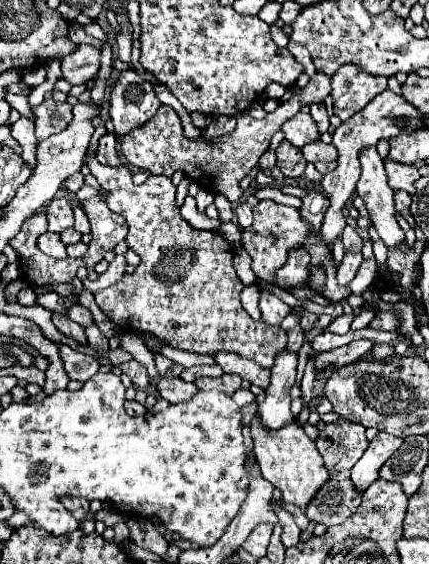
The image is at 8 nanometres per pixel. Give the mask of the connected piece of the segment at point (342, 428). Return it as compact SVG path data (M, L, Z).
M339 418L337 422L327 424L319 432L315 444L317 444L321 456L325 458L325 466L329 470L329 480L323 484L323 490L319 490L319 494L315 494L315 500L311 500L307 504L305 516L311 522L317 522L317 524L323 524L329 528L329 526L343 524L359 508L361 492L355 490L355 484L351 482L351 468L367 450L369 440L365 438L365 426L363 424L355 424L355 422L347 422L347 420Z

